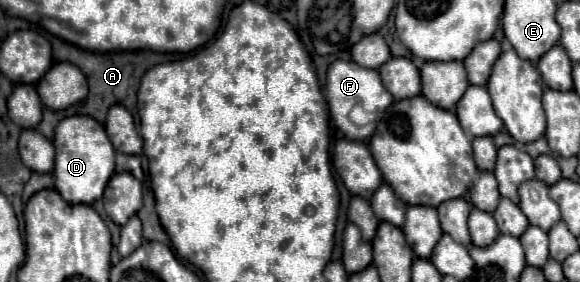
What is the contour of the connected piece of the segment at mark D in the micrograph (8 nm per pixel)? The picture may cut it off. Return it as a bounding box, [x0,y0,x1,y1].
[54,116,114,204]

